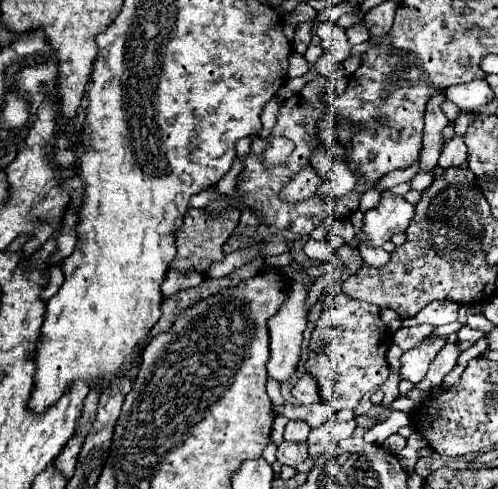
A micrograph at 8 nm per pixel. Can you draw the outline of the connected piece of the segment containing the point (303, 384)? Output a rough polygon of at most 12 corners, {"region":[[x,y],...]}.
{"region":[[310,373],[302,375],[292,395],[302,405],[320,403],[320,387]]}

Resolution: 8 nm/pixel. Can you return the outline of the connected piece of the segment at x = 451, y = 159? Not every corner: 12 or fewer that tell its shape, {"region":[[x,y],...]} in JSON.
{"region":[[462,137],[444,143],[438,167],[460,167],[466,161]]}

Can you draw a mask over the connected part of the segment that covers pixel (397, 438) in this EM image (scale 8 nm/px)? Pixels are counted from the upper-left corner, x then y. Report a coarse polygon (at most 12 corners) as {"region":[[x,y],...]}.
{"region":[[398,433],[382,443],[390,453],[400,453],[406,439]]}

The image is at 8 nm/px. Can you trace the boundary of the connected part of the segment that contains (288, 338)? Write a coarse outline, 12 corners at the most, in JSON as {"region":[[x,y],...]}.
{"region":[[292,281],[290,301],[268,321],[270,379],[298,369],[306,329],[306,285]]}

